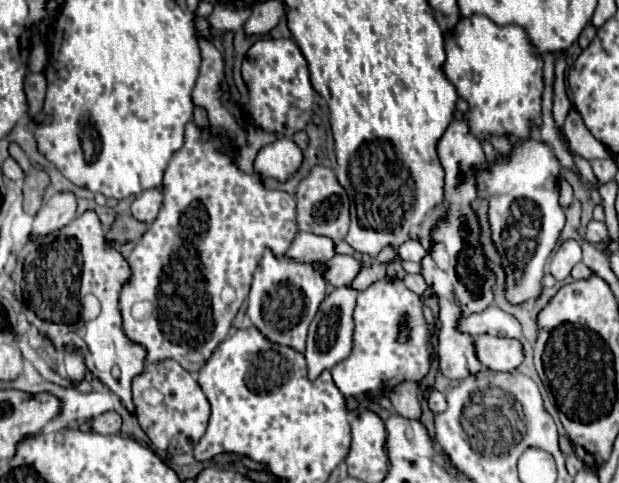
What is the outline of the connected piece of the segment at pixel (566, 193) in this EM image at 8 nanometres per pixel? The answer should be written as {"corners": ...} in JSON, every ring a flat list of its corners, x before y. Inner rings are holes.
{"corners":[[560,178,560,182,558,182,560,186,560,206,562,208,568,208,570,206,570,202,572,202,572,186,566,182,566,178]]}

